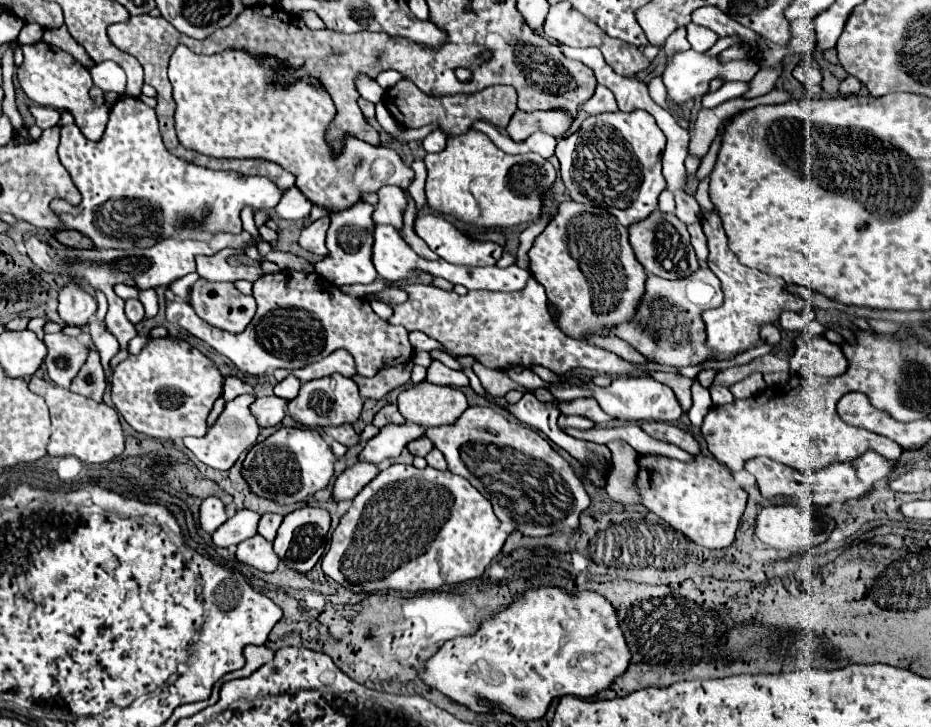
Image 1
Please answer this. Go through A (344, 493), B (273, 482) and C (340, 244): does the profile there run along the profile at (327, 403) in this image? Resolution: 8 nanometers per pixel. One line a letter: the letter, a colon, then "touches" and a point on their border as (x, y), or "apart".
A: apart
B: touches (308, 427)
C: apart

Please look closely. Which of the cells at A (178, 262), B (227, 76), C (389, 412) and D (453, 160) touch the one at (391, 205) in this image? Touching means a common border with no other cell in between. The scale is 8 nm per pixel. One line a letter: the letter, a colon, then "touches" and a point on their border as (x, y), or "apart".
A: apart
B: touches (391, 184)
C: apart
D: apart

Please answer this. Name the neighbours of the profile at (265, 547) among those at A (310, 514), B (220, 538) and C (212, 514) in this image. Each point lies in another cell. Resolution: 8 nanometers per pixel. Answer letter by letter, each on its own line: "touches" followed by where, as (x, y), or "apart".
A: touches (276, 552)
B: touches (248, 538)
C: apart

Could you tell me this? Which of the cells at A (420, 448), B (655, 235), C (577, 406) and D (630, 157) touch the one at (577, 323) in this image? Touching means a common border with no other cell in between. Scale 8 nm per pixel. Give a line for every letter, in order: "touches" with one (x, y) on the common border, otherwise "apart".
A: apart
B: touches (634, 253)
C: apart
D: touches (602, 208)

